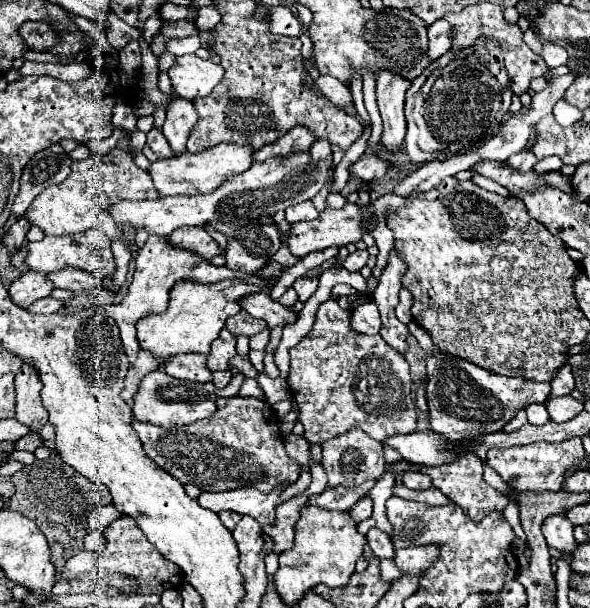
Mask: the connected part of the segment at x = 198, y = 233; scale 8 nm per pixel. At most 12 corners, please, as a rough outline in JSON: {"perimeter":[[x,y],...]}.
{"perimeter":[[179,228],[173,248],[211,260],[221,252],[205,228]]}

